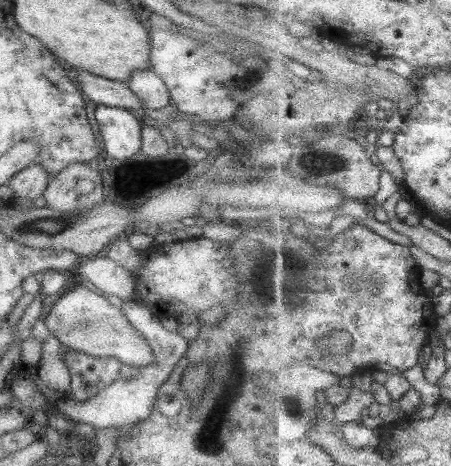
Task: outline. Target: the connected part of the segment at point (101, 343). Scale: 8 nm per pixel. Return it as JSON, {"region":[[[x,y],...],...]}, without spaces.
{"region":[[[86,287],[72,288],[51,306],[44,325],[62,348],[84,353],[91,357],[114,357],[124,364],[143,367],[154,362],[154,355],[142,335],[123,316],[121,309],[110,305],[104,295],[98,295]]]}

